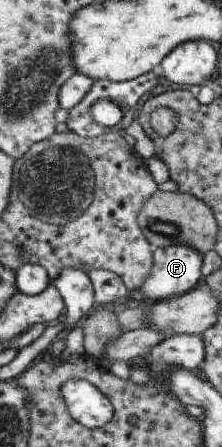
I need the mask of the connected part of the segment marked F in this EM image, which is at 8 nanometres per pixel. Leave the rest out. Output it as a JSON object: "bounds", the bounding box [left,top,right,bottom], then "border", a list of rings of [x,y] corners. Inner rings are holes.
{"bounds":[139,245,200,302],"border":[[[190,245],[160,247],[155,249],[152,271],[139,291],[144,293],[145,302],[164,301],[164,299],[184,295],[199,287],[198,279],[200,279],[200,253],[194,247]]]}

